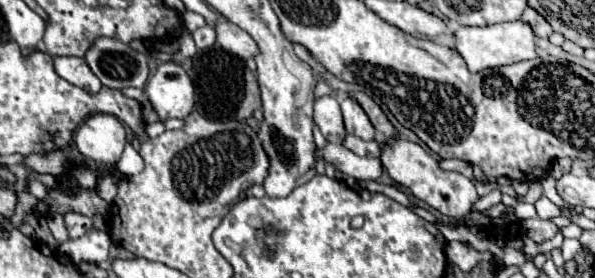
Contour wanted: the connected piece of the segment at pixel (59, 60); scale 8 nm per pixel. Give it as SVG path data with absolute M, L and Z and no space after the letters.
M57 56L55 58L55 72L65 78L69 84L79 86L87 90L89 94L97 94L101 90L99 78L89 70L83 58L71 58L71 56Z

